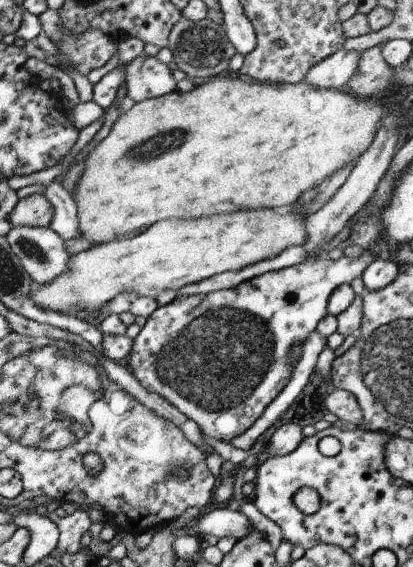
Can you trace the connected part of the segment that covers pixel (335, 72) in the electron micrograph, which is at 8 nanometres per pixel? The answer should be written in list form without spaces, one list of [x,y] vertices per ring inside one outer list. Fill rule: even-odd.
[[[340,50],[313,65],[304,81],[317,88],[342,89],[358,67],[360,52]]]

